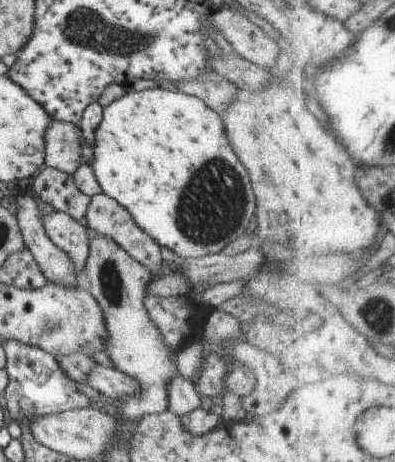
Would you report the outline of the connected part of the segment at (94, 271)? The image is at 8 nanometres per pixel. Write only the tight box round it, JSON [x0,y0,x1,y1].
[83,233,178,421]

